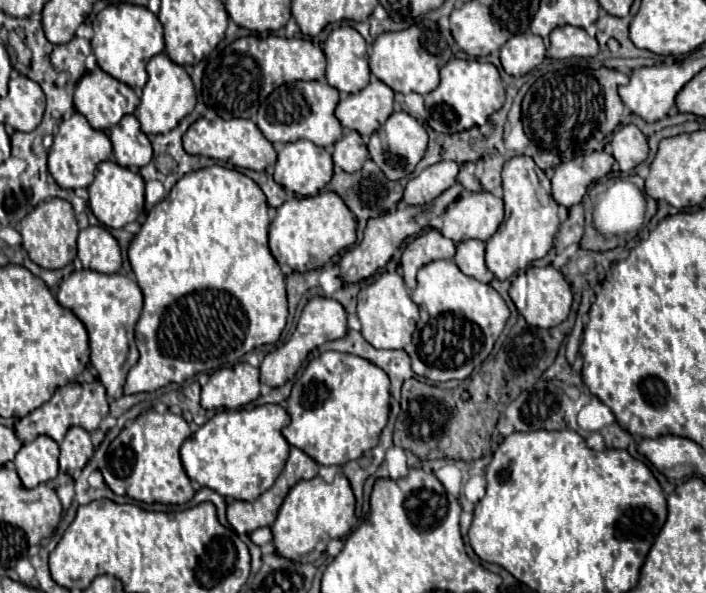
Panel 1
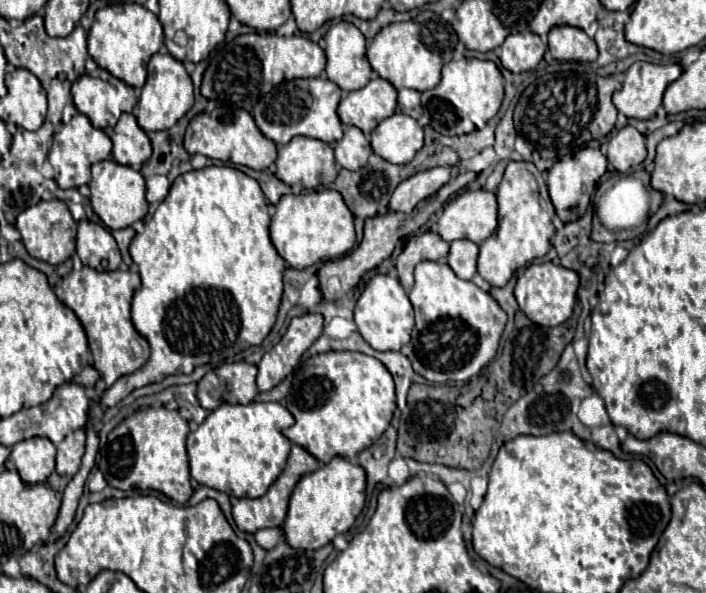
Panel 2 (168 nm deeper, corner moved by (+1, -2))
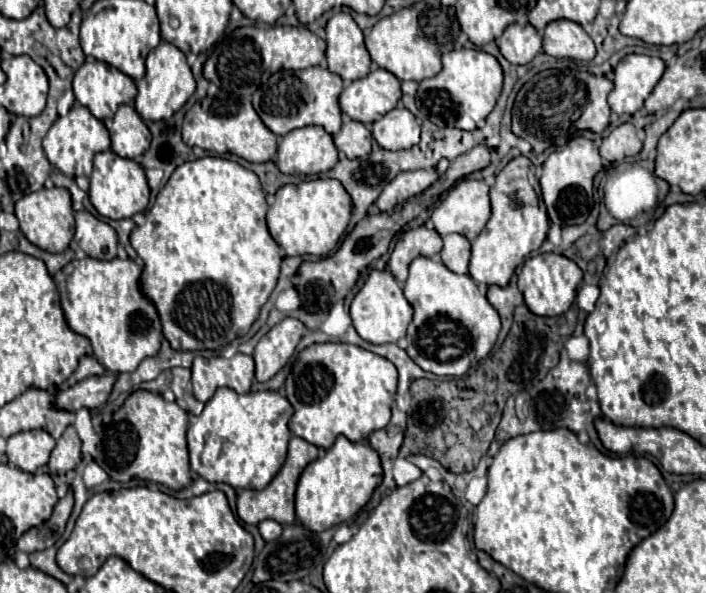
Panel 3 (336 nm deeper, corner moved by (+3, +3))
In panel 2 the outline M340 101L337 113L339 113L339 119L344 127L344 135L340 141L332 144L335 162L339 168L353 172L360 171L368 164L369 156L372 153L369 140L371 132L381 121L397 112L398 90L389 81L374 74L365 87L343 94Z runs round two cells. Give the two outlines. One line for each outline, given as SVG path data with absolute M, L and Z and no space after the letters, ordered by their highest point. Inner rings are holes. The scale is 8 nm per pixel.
M374 74L365 87L343 94L340 101L337 113L343 127L357 127L369 139L381 121L397 112L398 90Z
M353 126L344 127L343 137L332 147L337 167L353 172L365 167L372 153L370 140Z

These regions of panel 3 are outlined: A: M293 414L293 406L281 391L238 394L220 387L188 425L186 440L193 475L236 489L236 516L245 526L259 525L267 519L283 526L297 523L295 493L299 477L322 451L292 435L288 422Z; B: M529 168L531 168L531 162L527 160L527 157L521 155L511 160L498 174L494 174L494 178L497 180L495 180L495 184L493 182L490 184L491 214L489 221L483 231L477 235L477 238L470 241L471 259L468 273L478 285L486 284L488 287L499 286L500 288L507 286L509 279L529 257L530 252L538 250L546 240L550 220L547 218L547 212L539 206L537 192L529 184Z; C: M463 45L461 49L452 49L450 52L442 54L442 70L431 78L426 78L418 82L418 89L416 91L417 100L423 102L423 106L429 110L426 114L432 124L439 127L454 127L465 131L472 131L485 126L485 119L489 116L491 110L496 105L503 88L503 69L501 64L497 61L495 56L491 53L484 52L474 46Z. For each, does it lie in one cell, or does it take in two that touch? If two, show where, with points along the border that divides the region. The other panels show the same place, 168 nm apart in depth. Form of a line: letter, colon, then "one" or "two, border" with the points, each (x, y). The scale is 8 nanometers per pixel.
A: two, border (292, 435), (288, 441), (284, 461), (268, 483), (257, 490), (237, 490)
B: one
C: one

